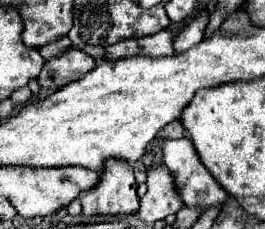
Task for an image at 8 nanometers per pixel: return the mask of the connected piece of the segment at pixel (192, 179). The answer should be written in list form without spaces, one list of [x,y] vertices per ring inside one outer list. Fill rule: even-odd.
[[[190,138],[168,140],[162,146],[162,152],[164,152],[164,164],[174,172],[176,184],[182,192],[186,206],[206,208],[204,200],[214,200],[214,204],[218,206],[226,202],[228,194],[200,162]]]

